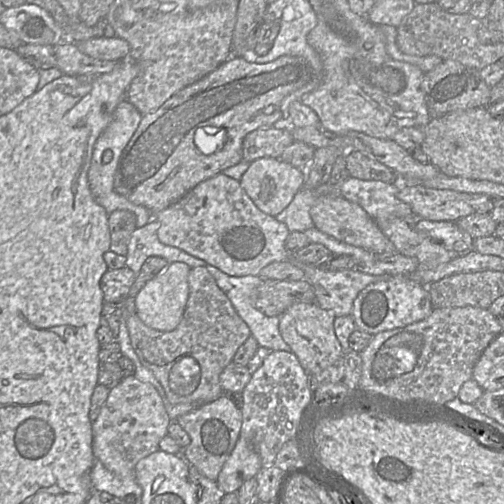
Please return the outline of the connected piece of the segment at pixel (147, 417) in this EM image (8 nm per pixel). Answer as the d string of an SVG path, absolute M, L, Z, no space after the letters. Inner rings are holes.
M134 375L125 376L109 390L100 414L92 422L94 457L113 474L126 477L141 459L159 450L159 442L168 435L170 422L156 388Z

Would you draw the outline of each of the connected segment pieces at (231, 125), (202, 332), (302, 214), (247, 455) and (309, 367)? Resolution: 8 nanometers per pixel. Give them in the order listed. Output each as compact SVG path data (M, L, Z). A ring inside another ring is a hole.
M284 55L278 59L265 64L253 63L245 60L242 57L231 56L227 61L220 65L216 70L209 73L197 82L183 88L170 97L159 109L155 112L142 116L141 122L130 139L129 143L123 150L120 160L114 175L113 189L114 191L125 197L133 204L140 205L148 209L151 214L158 214L164 209L183 198L190 190L196 187L199 183L210 179L217 174L223 174L227 168L235 166L243 161L243 140L252 131L261 127L274 126L283 118L281 109L282 101L293 92L301 89L313 80L318 80L321 83L321 76L314 72L310 64L301 57Z
M206 267L191 268L188 287L183 317L172 331L162 332L146 326L136 313L134 298L128 295L120 303L119 310L135 353L162 385L168 401L172 404L207 404L223 395L220 374L233 361L236 351L251 332Z
M304 185L296 193L291 203L275 218L284 223L290 232L305 232L315 227L310 215L310 209L316 201L316 193Z
M238 438L218 475L217 486L225 494L237 492L242 484L255 477L261 468L260 456L252 444L245 441L244 438Z
M317 303L293 304L279 316L279 332L308 375L319 374L344 354L334 330L335 318L333 312L322 309Z

